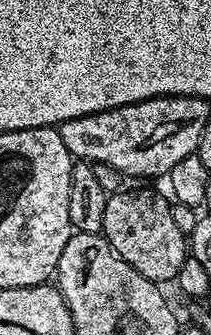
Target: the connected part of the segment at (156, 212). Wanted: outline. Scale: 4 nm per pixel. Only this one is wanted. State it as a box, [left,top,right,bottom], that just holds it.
[101,189,189,285]

